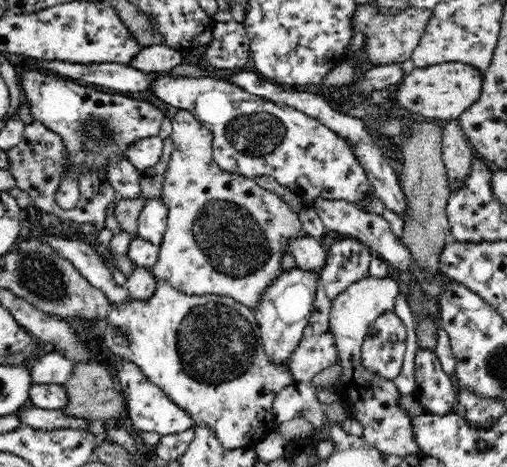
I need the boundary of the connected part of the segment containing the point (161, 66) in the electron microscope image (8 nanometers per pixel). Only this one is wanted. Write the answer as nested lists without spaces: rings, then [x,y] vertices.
[[[157,44],[141,48],[136,58],[133,58],[128,65],[147,73],[159,73],[170,71],[183,61],[185,61],[185,52]]]

